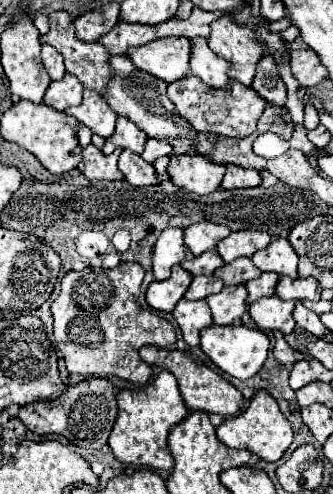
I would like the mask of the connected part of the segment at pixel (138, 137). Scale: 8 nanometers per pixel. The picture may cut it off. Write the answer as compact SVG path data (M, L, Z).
M119 116L119 118L117 118L115 134L105 142L105 146L103 146L101 152L103 152L105 156L109 156L109 154L113 154L117 148L121 148L121 150L127 148L127 150L131 150L131 152L135 152L135 154L141 154L143 148L145 148L145 142L147 142L147 134L145 134L141 128L137 128L131 120Z

